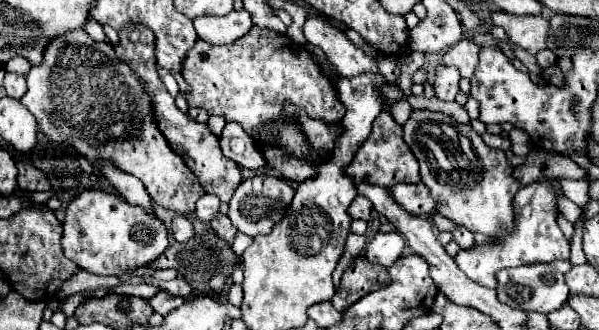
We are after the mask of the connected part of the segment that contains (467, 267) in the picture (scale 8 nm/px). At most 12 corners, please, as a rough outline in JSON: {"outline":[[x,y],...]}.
{"outline":[[550,180],[514,196],[512,234],[454,258],[480,286],[502,268],[570,258]]}

